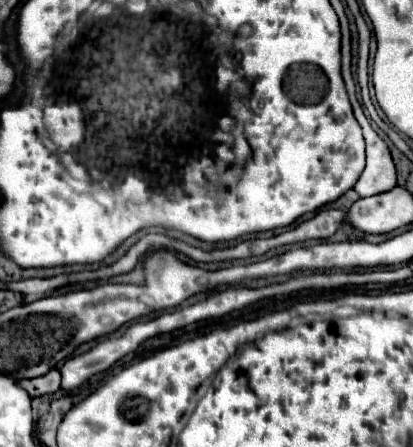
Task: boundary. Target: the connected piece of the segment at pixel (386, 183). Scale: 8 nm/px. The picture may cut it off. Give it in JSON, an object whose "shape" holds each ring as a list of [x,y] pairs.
{"shape":[[[346,66],[346,70],[342,70],[342,76],[344,76],[346,88],[348,88],[350,104],[354,108],[354,116],[356,116],[358,124],[362,126],[364,140],[366,140],[366,168],[364,168],[362,176],[358,178],[354,190],[360,196],[374,196],[374,194],[388,192],[390,188],[396,186],[396,170],[394,170],[390,150],[388,150],[386,142],[372,130],[370,122],[366,120],[366,116],[356,100],[356,82],[352,78],[350,66]]]}

